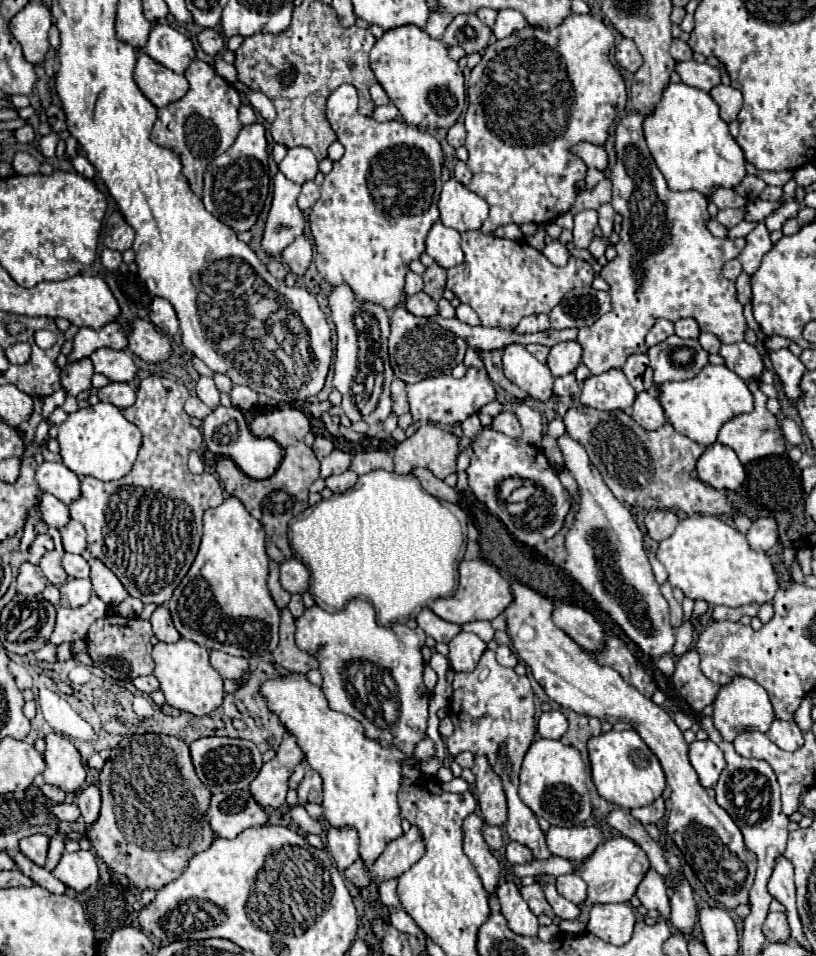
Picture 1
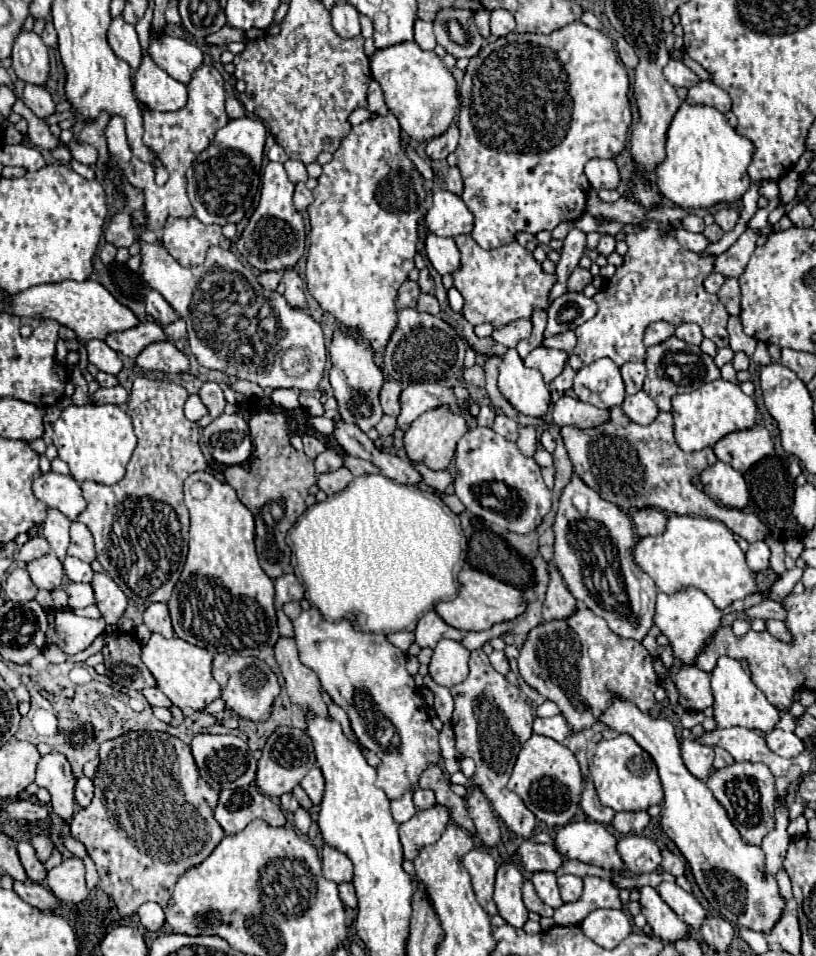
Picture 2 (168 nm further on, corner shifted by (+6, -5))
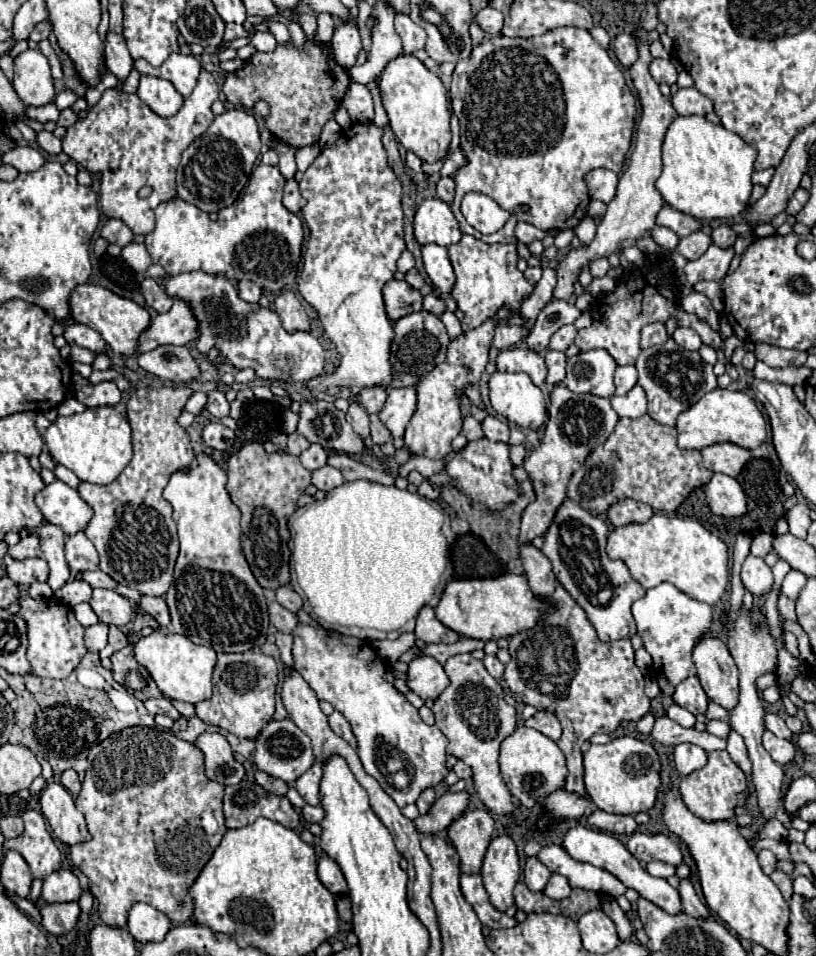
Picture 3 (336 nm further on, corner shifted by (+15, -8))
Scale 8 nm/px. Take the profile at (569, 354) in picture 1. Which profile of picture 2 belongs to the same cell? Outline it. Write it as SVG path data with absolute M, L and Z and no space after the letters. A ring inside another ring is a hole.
M538 346L524 358L524 364L528 368L540 370L542 376L544 376L544 382L550 384L562 372L566 360L568 360L568 354L562 352L562 350L552 350L552 348L546 348L546 346Z

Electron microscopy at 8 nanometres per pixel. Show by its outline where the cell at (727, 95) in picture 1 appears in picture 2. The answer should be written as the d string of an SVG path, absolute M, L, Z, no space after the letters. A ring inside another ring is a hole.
M698 82L696 86L688 88L686 102L690 104L704 104L704 106L714 106L722 114L726 114L732 108L732 100L726 90L718 88L714 82Z

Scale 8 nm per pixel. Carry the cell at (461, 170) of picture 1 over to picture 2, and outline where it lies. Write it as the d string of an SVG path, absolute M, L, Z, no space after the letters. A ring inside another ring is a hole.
M456 168L448 170L448 174L446 174L446 188L450 192L454 192L456 196L462 194L462 176L460 176L460 172Z

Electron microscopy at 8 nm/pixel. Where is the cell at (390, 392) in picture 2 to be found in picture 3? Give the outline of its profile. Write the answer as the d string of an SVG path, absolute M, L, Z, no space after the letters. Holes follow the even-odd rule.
M369 387L369 389L361 389L359 393L359 401L369 413L379 413L385 405L385 399L387 399L385 387Z

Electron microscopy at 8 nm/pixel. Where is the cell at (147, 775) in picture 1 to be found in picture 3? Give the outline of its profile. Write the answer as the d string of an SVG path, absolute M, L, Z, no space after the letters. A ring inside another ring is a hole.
M127 727L113 733L89 751L89 761L91 767L85 773L83 789L77 795L75 805L85 815L91 839L71 847L71 861L87 875L89 891L97 899L99 917L111 927L123 927L127 923L127 911L143 901L165 913L173 923L189 921L193 901L187 895L187 889L227 831L221 813L223 785L209 781L201 773L201 753L193 749L193 743L177 739L171 731L149 727ZM203 811L211 811L219 821L219 831L215 835L207 835L201 829L199 815Z

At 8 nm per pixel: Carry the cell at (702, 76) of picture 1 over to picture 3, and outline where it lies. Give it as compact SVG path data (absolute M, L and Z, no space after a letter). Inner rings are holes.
M653 59L651 67L649 67L653 79L661 85L661 83L667 83L667 85L673 85L677 81L677 69L671 61L665 61L665 59Z

